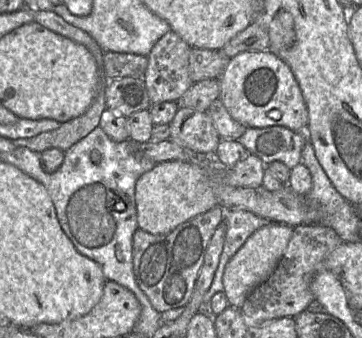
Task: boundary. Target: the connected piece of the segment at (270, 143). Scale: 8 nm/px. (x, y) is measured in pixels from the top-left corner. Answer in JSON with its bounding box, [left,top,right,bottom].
[237,125,308,169]

